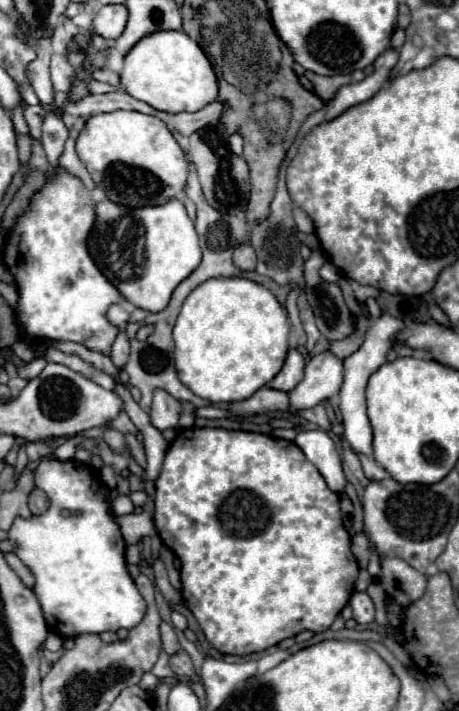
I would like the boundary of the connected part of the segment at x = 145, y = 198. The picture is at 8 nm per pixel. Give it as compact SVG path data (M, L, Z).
M127 110L93 114L77 138L77 154L97 188L109 200L129 208L165 204L187 184L185 154L157 116Z

